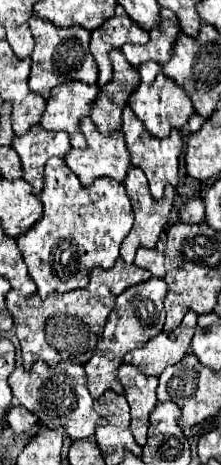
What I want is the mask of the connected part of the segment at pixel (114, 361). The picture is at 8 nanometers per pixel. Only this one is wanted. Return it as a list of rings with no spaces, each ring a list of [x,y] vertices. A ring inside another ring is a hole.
[[[151,277],[147,283],[139,283],[129,287],[125,293],[117,297],[115,309],[109,315],[109,321],[103,331],[103,343],[97,343],[97,349],[89,363],[85,363],[87,373],[87,387],[93,399],[99,399],[105,391],[115,391],[117,395],[123,393],[123,385],[117,379],[117,369],[123,363],[123,355],[127,351],[133,351],[137,347],[143,347],[149,339],[159,335],[163,331],[165,323],[165,309],[163,301],[167,295],[167,283],[163,279]]]

